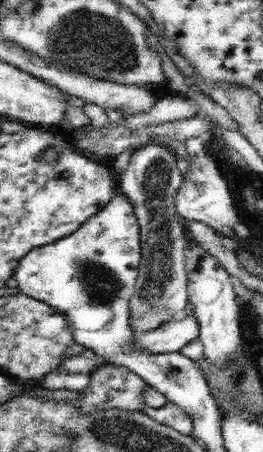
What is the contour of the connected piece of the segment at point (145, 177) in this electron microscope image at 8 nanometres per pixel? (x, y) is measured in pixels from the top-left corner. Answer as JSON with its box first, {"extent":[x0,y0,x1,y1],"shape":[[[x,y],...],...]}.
{"extent":[118,143,189,333],"shape":[[[156,143],[134,150],[128,168],[121,174],[118,186],[134,205],[141,227],[141,259],[135,291],[128,302],[128,327],[130,331],[147,333],[184,313],[189,294],[187,291],[184,256],[184,218],[177,209],[177,194],[185,183],[178,170],[175,153]]]}

